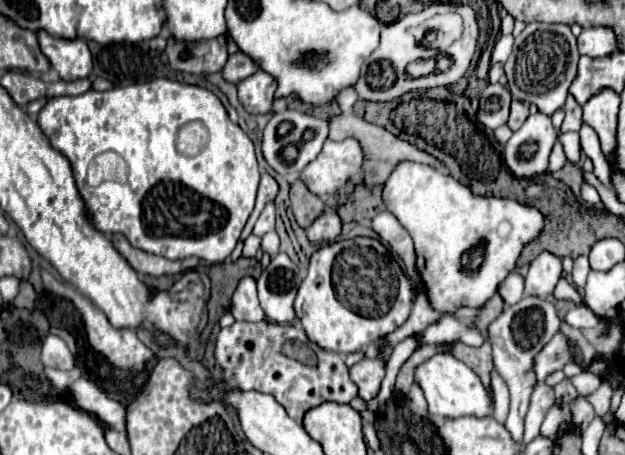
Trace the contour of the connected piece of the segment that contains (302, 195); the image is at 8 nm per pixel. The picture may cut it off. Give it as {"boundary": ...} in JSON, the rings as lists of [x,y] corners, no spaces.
{"boundary":[[[302,182],[292,184],[290,202],[300,228],[308,228],[324,212],[324,202],[318,196],[314,196]]]}

